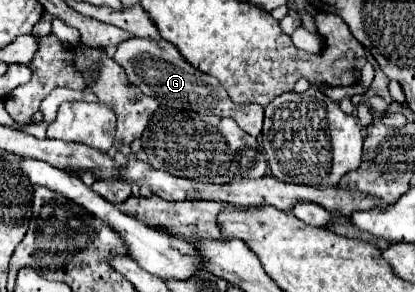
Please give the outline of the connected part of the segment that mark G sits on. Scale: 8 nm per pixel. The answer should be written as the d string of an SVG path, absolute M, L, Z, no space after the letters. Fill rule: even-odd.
M130 38L122 42L114 54L114 60L126 70L130 82L138 86L144 94L154 96L160 104L178 108L178 110L190 110L198 114L212 114L212 116L230 116L238 122L238 126L248 132L250 136L258 136L262 130L262 118L264 108L260 104L234 104L218 78L200 72L190 62L182 58L178 48L166 40L148 40L148 38Z

